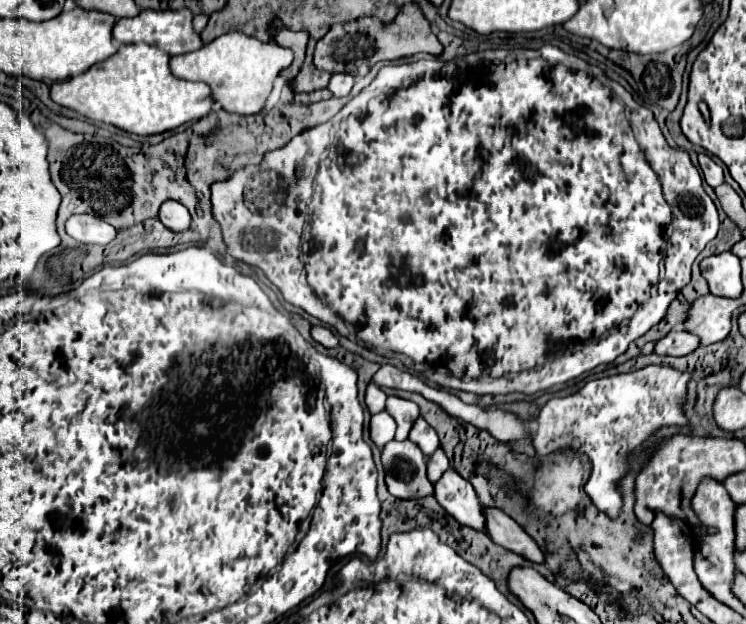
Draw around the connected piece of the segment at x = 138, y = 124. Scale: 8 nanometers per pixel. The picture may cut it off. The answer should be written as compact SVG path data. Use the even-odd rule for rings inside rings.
M120 45L112 59L96 63L84 75L52 85L50 95L56 103L80 115L114 125L136 135L156 135L172 131L188 121L198 121L216 109L212 89L206 83L178 79L170 69L170 55L156 45Z

